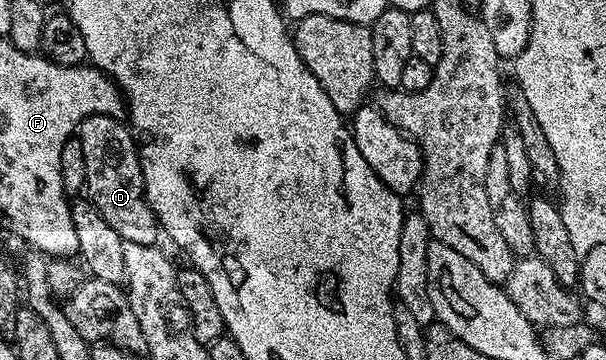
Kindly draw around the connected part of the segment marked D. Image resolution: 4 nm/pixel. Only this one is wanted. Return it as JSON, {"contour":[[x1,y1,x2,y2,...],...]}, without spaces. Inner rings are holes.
{"contour":[[92,116,77,129,75,138,83,146,87,166,84,195,103,214,103,222,127,244,154,246,158,243,157,216,145,200,145,183,137,157,137,141,128,125,115,116]]}

